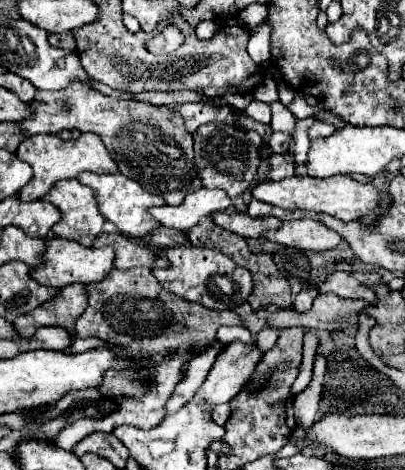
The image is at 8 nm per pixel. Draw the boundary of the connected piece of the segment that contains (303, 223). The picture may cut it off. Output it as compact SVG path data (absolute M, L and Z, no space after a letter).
M315 219L283 221L283 225L277 231L265 231L263 237L267 241L281 243L285 247L309 249L309 251L327 251L335 249L341 243L335 231L331 231L321 221Z

